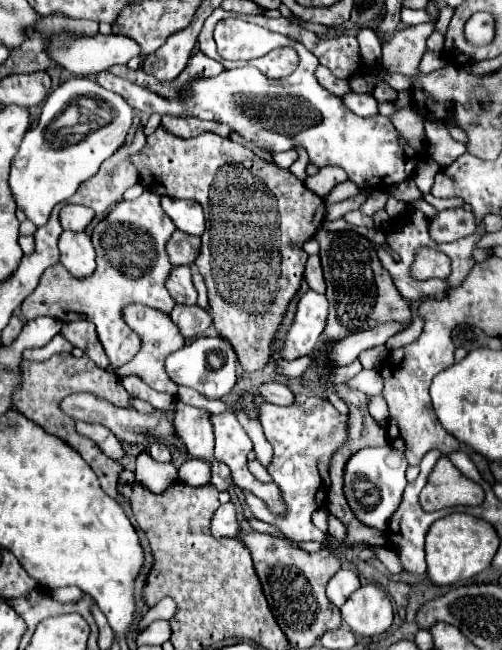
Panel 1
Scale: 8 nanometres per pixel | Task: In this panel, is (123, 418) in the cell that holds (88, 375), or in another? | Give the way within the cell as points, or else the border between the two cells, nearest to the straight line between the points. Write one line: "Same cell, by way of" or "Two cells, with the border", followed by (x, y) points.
Two cells, with the border (77, 421), (77, 419), (63, 414), (62, 408), (59, 406), (62, 399), (74, 393), (95, 393), (115, 406), (126, 409), (133, 408)

